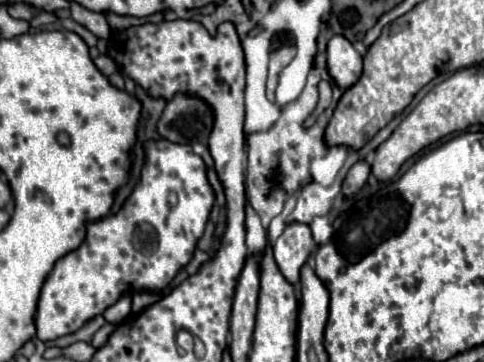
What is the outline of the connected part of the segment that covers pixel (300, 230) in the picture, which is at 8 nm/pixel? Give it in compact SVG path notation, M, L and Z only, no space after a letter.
M290 223L274 243L274 259L282 275L296 285L300 281L300 267L306 263L310 251L316 249L312 231L304 223Z

